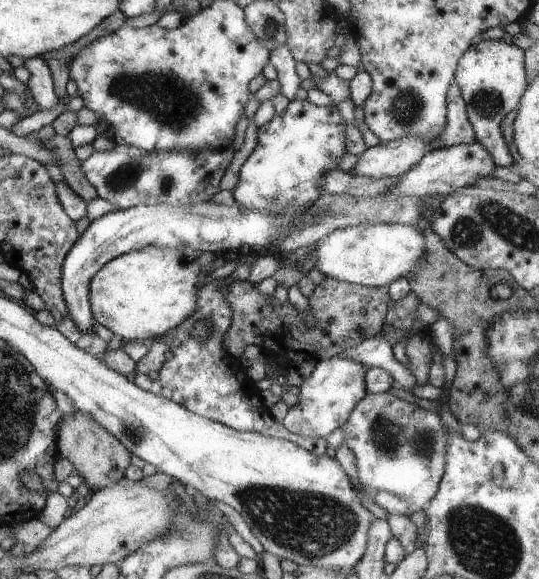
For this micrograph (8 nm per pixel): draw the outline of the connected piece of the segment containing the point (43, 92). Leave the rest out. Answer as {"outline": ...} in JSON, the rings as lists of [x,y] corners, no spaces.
{"outline":[[[35,57],[24,61],[24,67],[30,73],[28,88],[31,96],[42,110],[53,110],[58,104],[54,91],[53,78],[44,57]]]}

